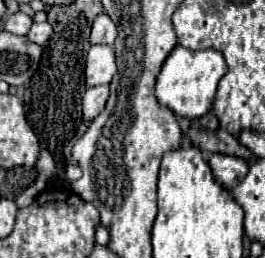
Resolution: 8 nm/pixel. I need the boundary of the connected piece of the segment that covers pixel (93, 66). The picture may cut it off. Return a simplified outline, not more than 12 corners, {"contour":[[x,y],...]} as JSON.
{"contour":[[93,44],[85,56],[87,86],[109,84],[113,46]]}

